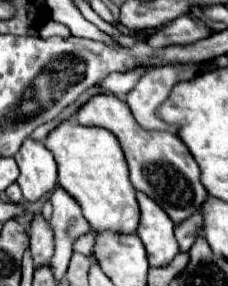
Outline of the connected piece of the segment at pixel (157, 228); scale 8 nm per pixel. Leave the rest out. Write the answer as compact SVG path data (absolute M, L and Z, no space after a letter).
M136 193L136 199L140 205L140 225L136 233L148 251L150 267L162 267L178 255L174 223L164 209L144 193Z

